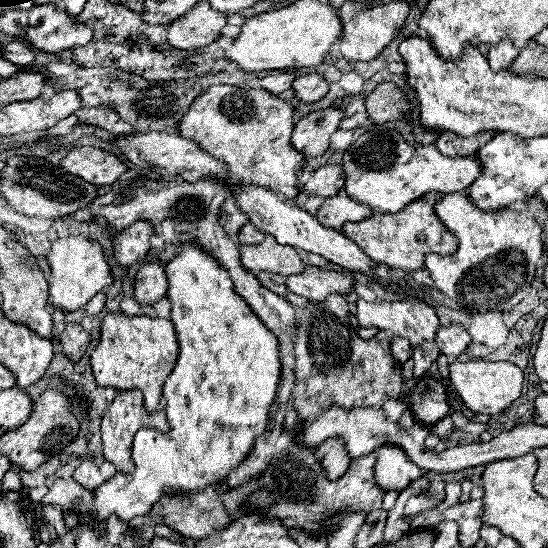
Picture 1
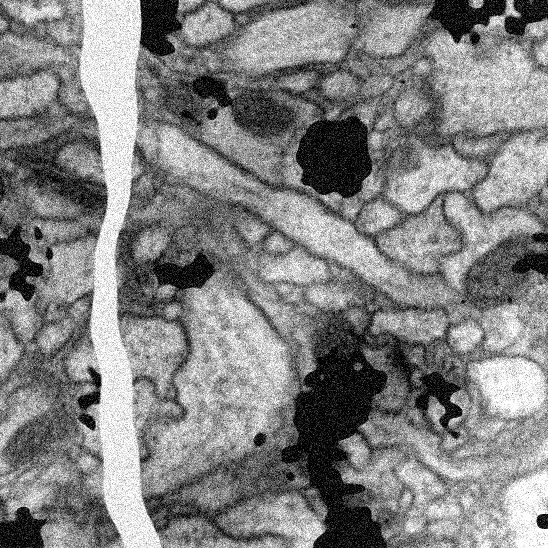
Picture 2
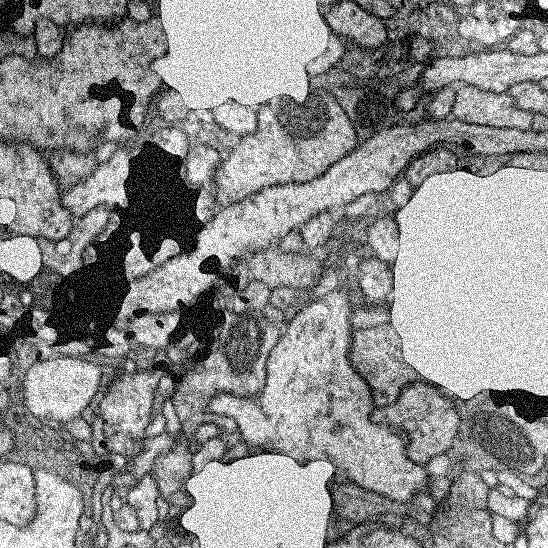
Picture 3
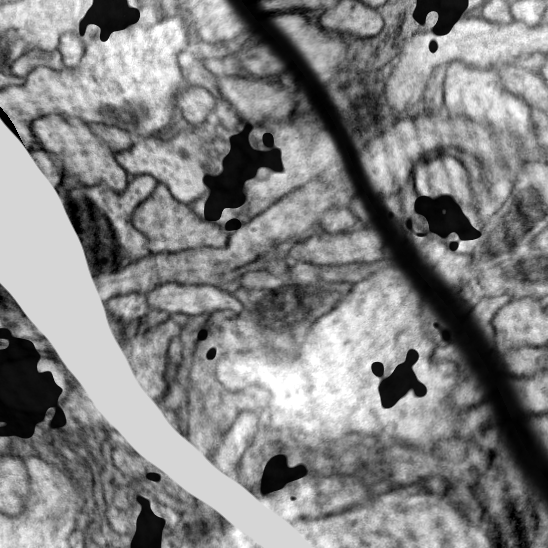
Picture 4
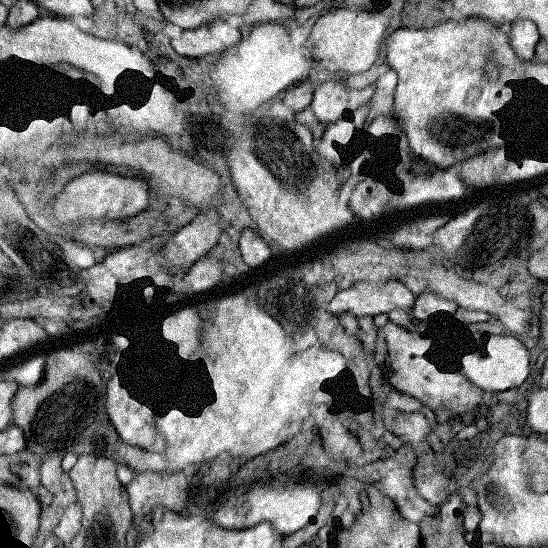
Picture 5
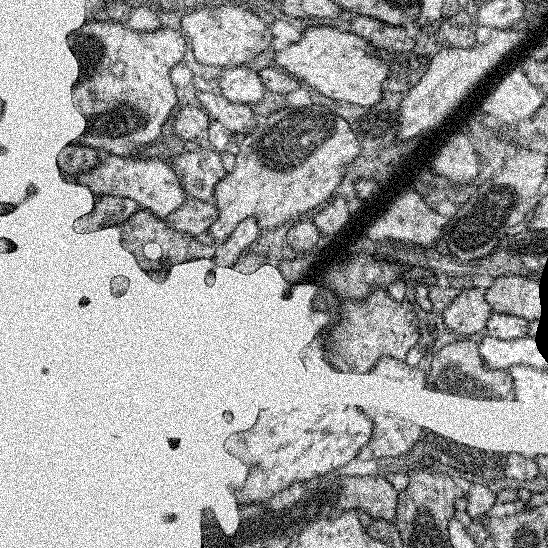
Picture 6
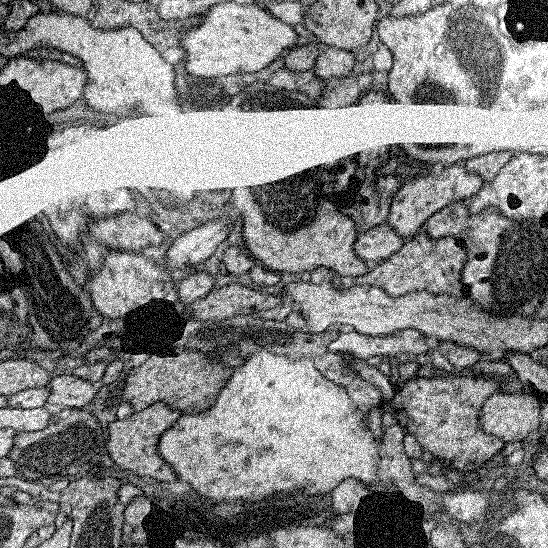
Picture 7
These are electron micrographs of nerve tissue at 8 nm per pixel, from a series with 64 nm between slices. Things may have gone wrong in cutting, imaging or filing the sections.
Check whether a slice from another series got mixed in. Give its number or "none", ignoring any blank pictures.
none

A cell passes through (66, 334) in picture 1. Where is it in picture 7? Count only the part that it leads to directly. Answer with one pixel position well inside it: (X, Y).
(93, 372)

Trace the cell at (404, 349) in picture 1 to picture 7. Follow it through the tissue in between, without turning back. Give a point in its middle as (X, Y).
(440, 412)

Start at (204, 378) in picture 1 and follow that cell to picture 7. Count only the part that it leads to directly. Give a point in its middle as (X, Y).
(272, 426)

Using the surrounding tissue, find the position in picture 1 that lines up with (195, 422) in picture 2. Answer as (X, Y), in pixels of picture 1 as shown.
(182, 441)

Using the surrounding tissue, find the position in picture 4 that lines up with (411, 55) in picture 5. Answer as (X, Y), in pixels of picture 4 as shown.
(166, 45)

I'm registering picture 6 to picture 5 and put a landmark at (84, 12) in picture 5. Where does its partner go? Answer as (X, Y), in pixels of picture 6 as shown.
(485, 21)

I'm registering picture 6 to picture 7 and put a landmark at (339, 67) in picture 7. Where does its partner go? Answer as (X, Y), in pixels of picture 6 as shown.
(232, 85)

